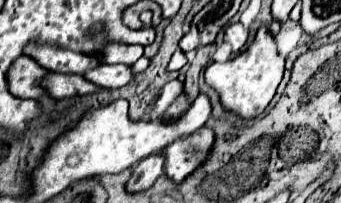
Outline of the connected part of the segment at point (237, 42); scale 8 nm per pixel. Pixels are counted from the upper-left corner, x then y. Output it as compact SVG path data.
M240 22L230 24L230 26L226 28L226 32L224 32L224 42L228 42L228 44L232 46L232 52L234 52L234 54L244 48L246 40L248 40L248 28L242 26Z

